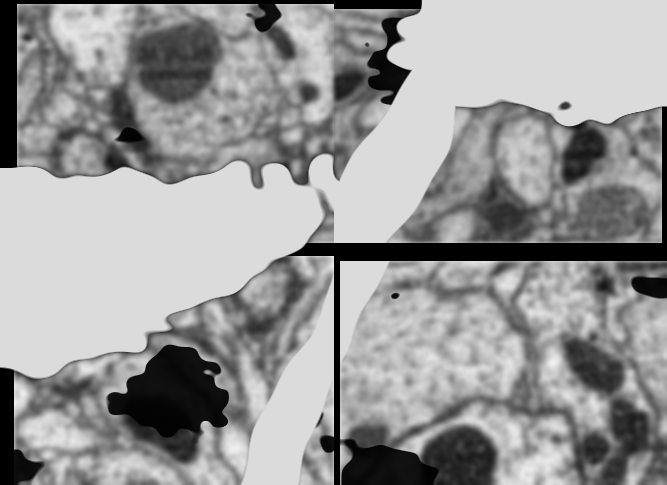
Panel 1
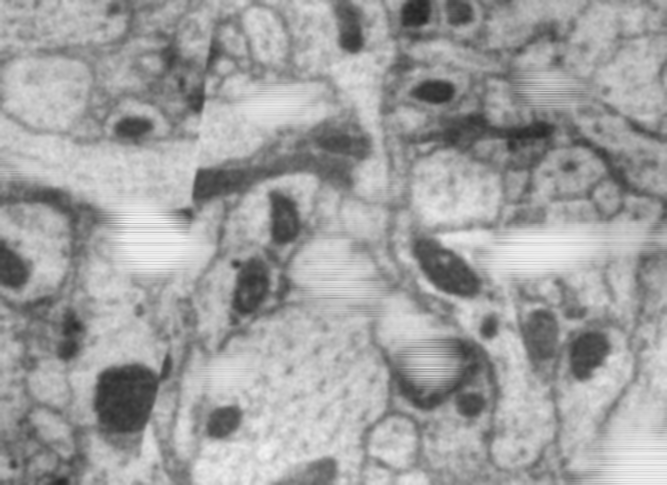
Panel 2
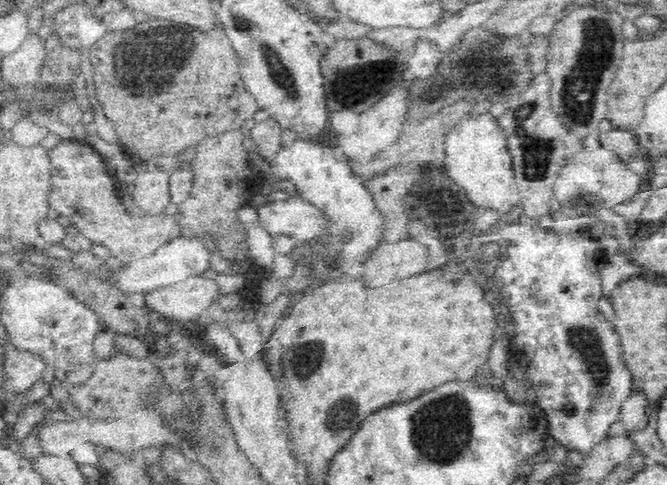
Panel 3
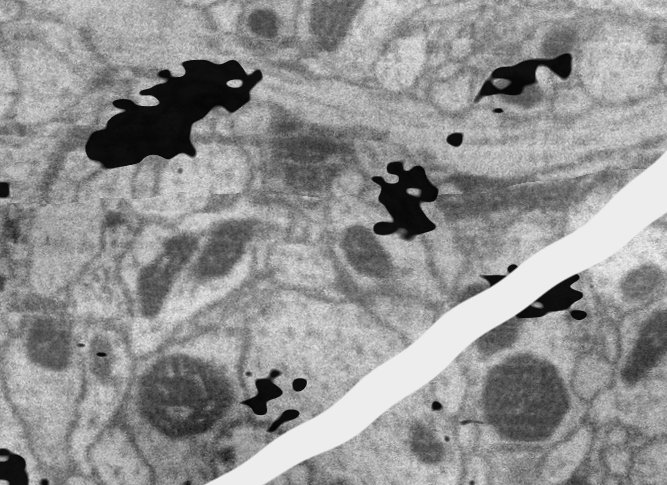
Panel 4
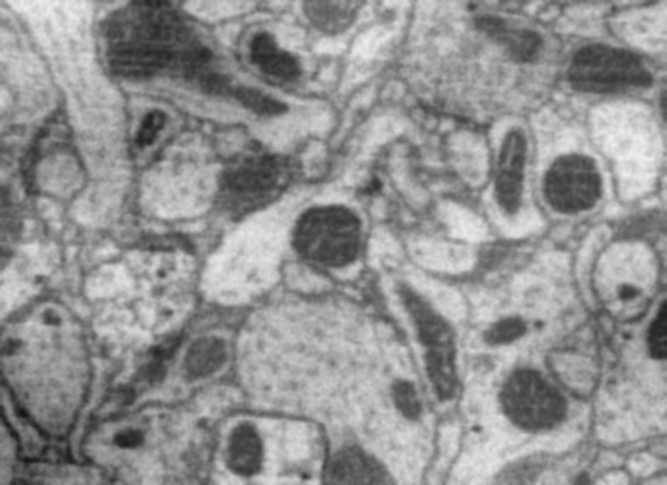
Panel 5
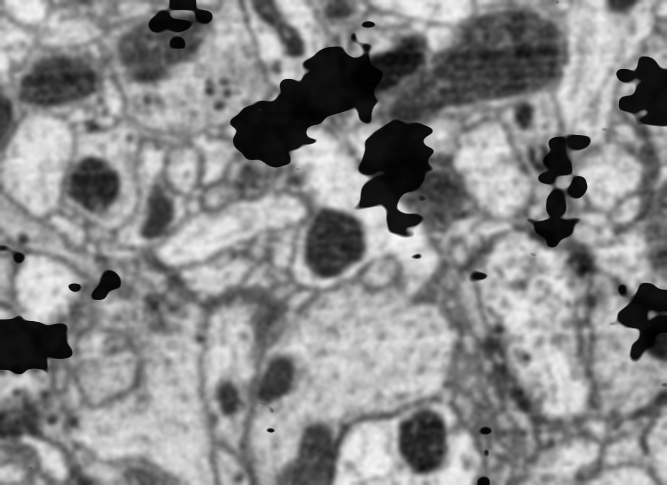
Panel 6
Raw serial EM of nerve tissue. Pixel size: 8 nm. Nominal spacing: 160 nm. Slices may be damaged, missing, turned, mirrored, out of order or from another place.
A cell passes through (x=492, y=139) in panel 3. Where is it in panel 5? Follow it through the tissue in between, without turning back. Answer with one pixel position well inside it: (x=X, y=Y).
(x=189, y=193)

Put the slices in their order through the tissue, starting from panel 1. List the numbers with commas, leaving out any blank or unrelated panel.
1, 3, 6, 5, 4, 2

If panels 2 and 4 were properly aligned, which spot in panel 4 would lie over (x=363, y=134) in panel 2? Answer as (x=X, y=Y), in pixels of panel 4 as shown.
(x=311, y=137)

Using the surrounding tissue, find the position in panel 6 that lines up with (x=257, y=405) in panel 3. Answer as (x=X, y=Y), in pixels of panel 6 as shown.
(x=240, y=412)

